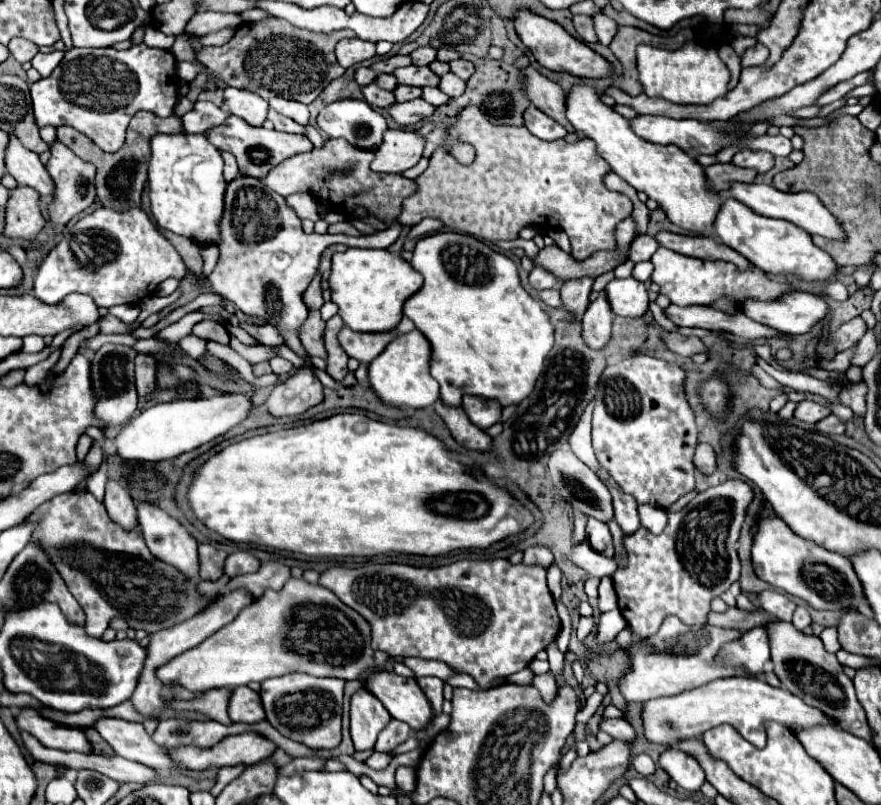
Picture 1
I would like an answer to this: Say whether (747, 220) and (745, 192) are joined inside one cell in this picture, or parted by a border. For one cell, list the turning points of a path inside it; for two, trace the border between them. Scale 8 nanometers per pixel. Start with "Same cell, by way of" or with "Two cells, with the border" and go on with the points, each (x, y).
Two cells, with the border (726, 195), (744, 203), (749, 209), (759, 213), (759, 215), (791, 222), (812, 236)

